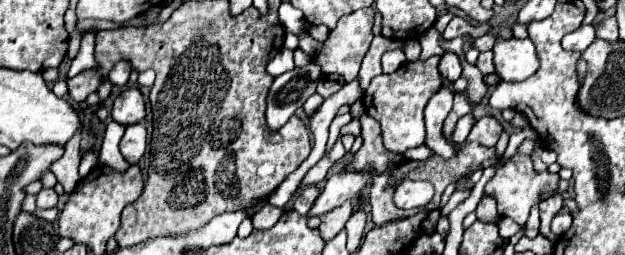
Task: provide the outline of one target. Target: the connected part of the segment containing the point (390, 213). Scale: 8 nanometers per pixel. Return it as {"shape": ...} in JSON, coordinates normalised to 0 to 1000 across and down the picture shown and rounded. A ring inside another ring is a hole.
{"shape":[[[602,690],[592,737],[592,800],[595,867],[602,886],[621,878],[627,863],[643,863],[659,839],[659,824],[640,824],[627,792],[627,745],[621,737],[621,690]]]}

